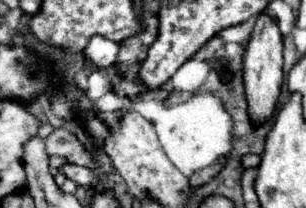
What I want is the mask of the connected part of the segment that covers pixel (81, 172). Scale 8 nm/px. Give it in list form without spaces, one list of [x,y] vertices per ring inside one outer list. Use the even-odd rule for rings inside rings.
[[[65,164],[65,166],[61,166],[61,172],[63,172],[67,178],[75,180],[77,184],[85,184],[85,186],[93,184],[93,180],[95,180],[95,174],[93,174],[91,168],[77,166],[77,164]]]

